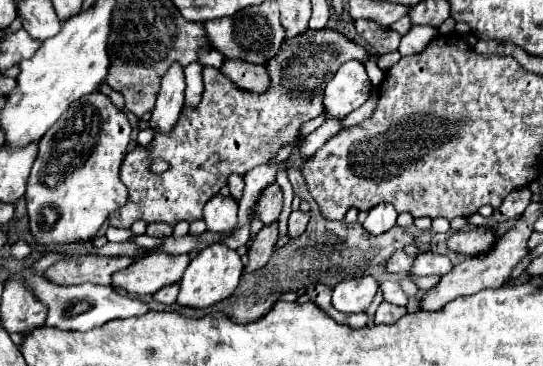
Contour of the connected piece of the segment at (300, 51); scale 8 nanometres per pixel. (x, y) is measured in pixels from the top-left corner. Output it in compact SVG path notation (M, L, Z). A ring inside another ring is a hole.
M308 29L304 31L304 35L284 41L278 55L268 61L266 69L270 73L272 83L270 83L270 91L266 91L264 95L252 95L252 93L240 91L218 69L204 67L204 93L202 93L200 105L196 109L184 107L176 127L168 135L156 135L150 149L144 149L138 145L134 151L126 155L120 167L120 175L122 175L122 183L128 187L128 201L126 205L122 205L112 213L112 225L130 229L130 225L138 219L144 219L146 223L162 221L168 225L176 225L178 221L192 223L196 219L202 219L204 205L228 183L230 173L244 175L250 167L268 163L282 145L292 143L298 137L298 129L302 123L318 117L324 111L322 97L324 97L326 81L332 79L332 75L338 71L342 63L350 59L366 63L368 57L370 53L362 45L346 39L338 31ZM152 157L162 157L170 165L170 169L162 175L152 175L150 173Z

